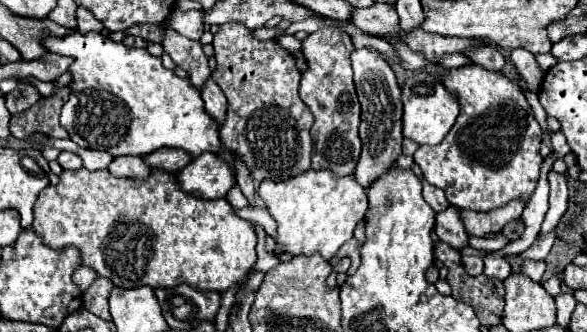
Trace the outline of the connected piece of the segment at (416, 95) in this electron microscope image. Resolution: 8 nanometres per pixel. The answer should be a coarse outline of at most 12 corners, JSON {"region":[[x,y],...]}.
{"region":[[415,72],[401,86],[403,136],[439,144],[459,104]]}

